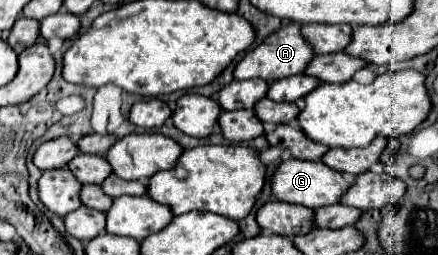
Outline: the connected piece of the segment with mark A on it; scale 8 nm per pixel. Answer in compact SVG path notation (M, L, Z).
M288 23L288 25L280 27L274 35L266 37L264 43L260 43L258 47L254 47L252 51L246 53L246 57L234 69L234 79L260 77L260 79L266 79L268 83L274 83L274 81L278 81L282 77L304 73L304 69L312 61L312 57L314 57L314 51L312 51L310 43L302 35L302 25Z

